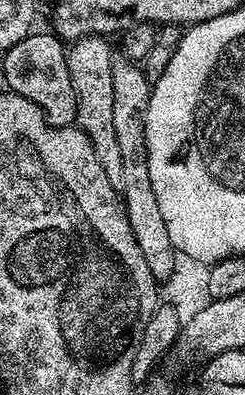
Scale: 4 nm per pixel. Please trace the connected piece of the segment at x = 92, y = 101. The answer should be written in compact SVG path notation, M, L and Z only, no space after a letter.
M86 36L67 48L69 78L73 78L73 94L77 98L75 124L84 129L89 142L93 142L93 150L108 176L118 178L121 174L121 149L117 146L117 133L113 131L112 55L113 44L106 36Z

